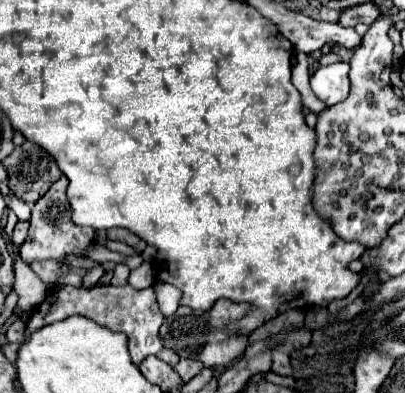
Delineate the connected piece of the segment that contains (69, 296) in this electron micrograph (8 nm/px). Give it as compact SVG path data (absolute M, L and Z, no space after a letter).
M63 286L57 294L49 294L47 300L31 312L31 318L27 322L25 336L29 336L33 330L53 324L57 320L63 320L65 316L81 314L87 318L93 318L101 326L107 326L115 332L125 332L129 338L129 352L133 358L133 364L137 366L143 358L149 354L159 354L163 350L163 340L159 336L159 328L163 324L163 314L157 306L153 288L135 290L133 286L97 286L97 288L75 288L75 286Z

